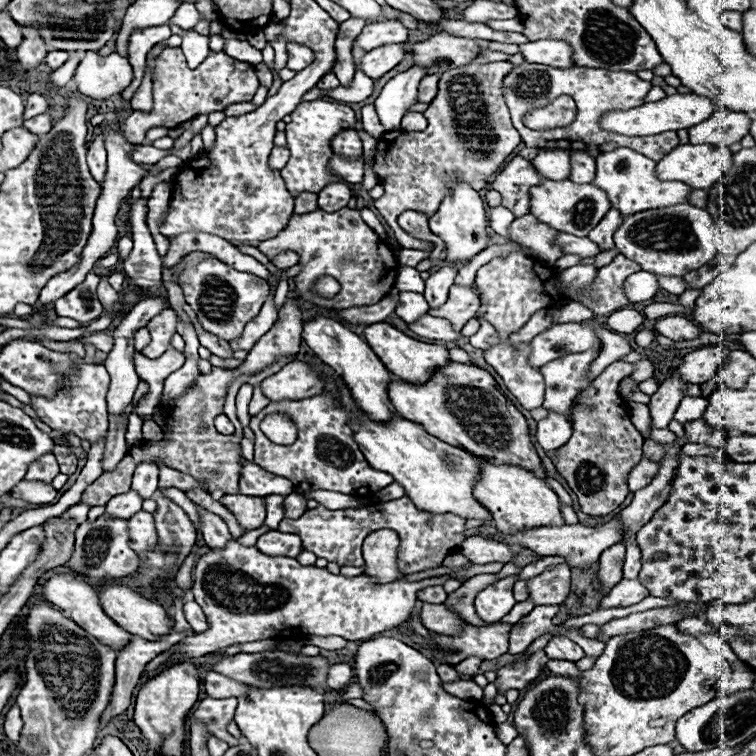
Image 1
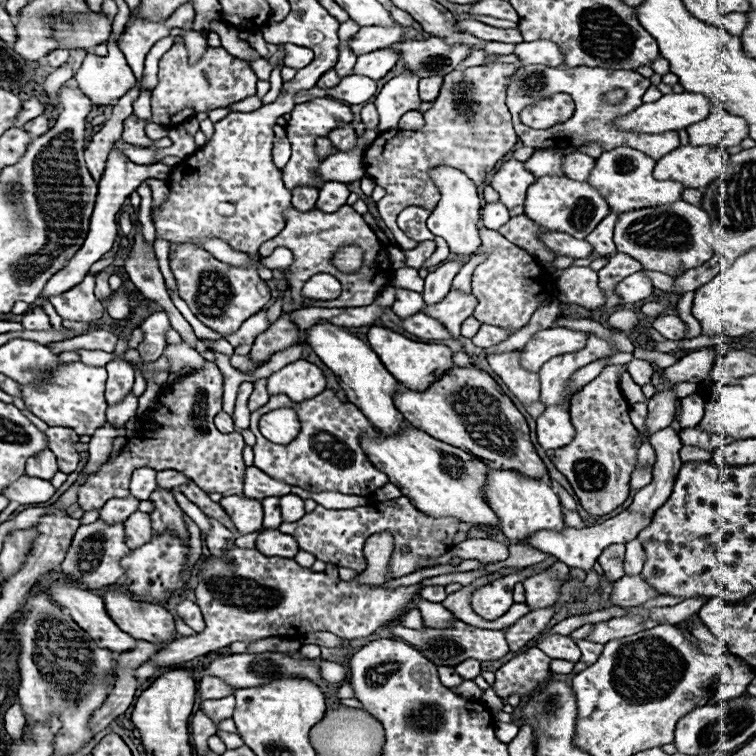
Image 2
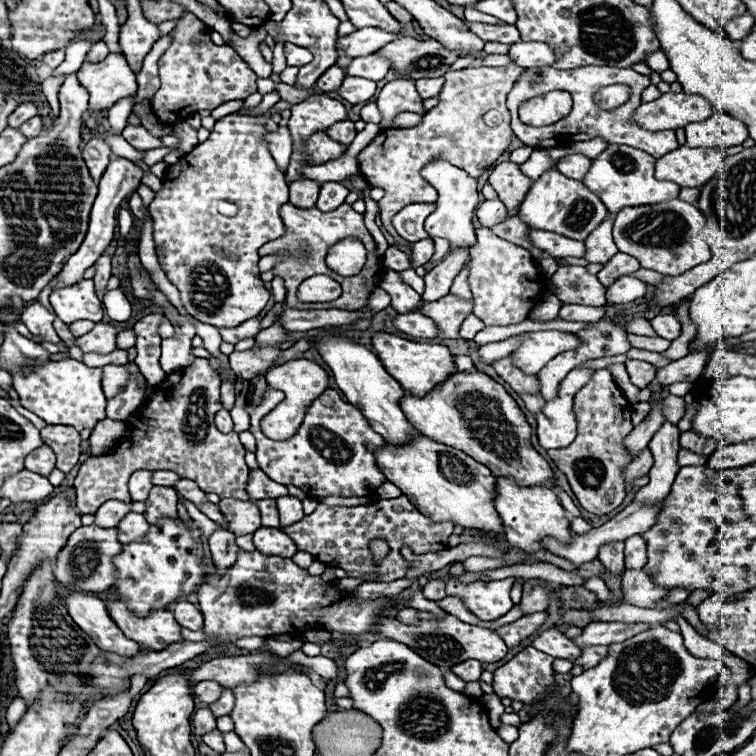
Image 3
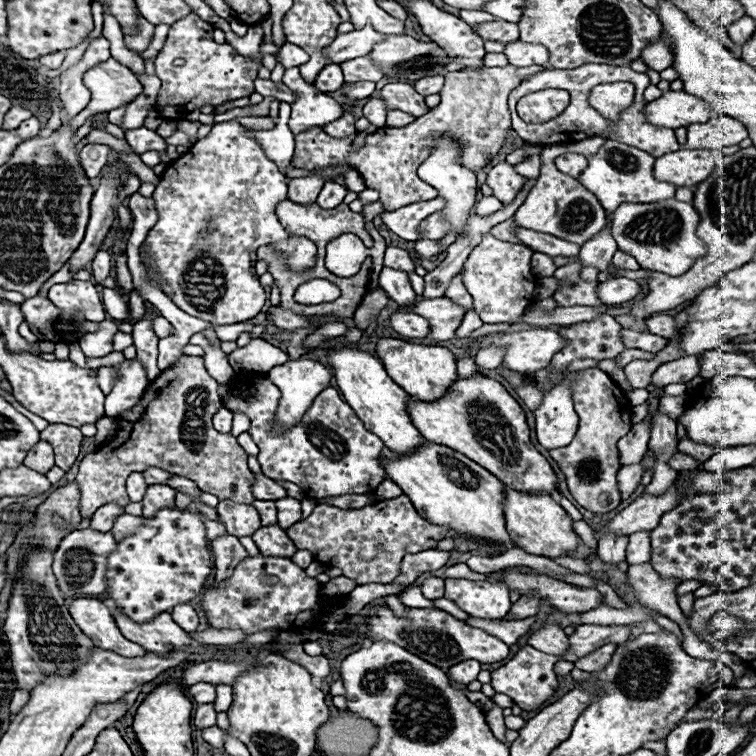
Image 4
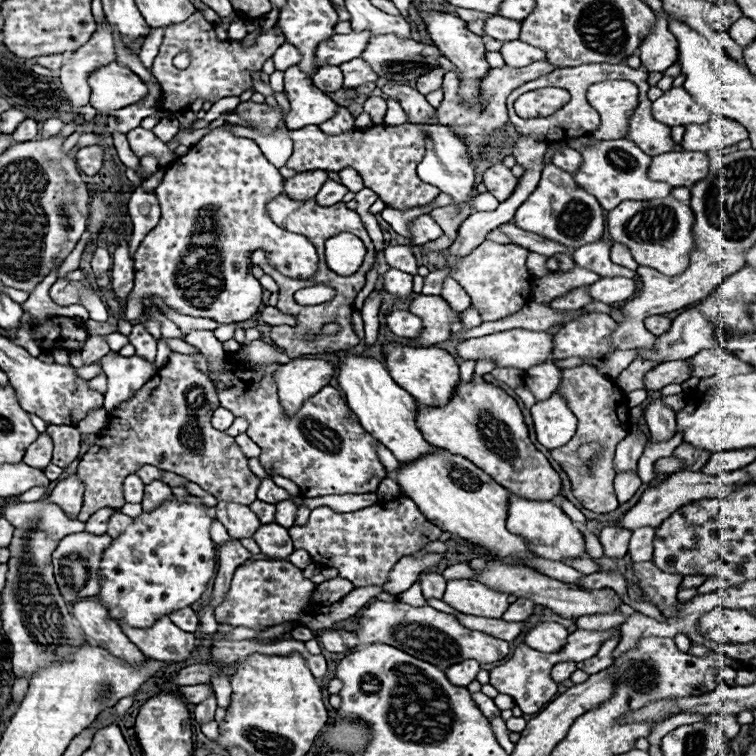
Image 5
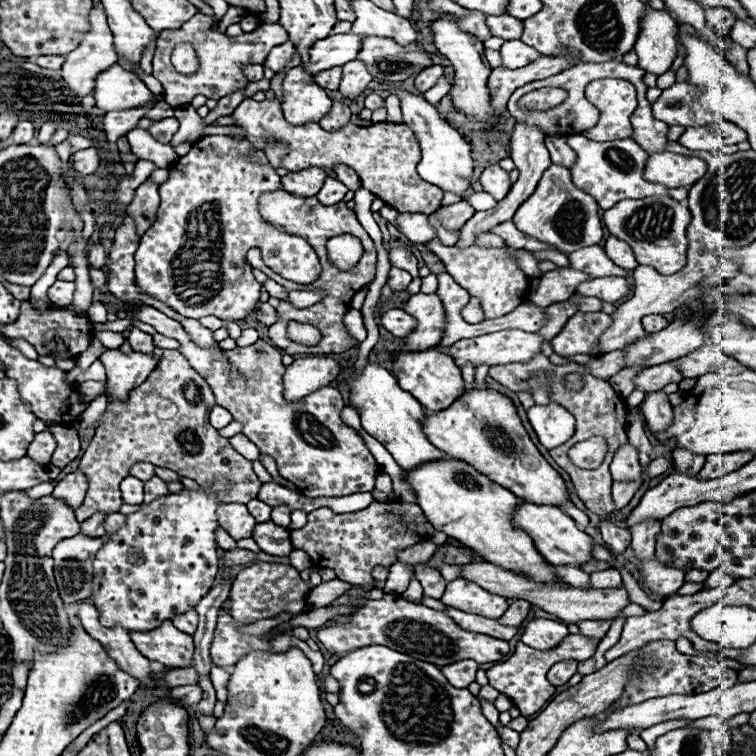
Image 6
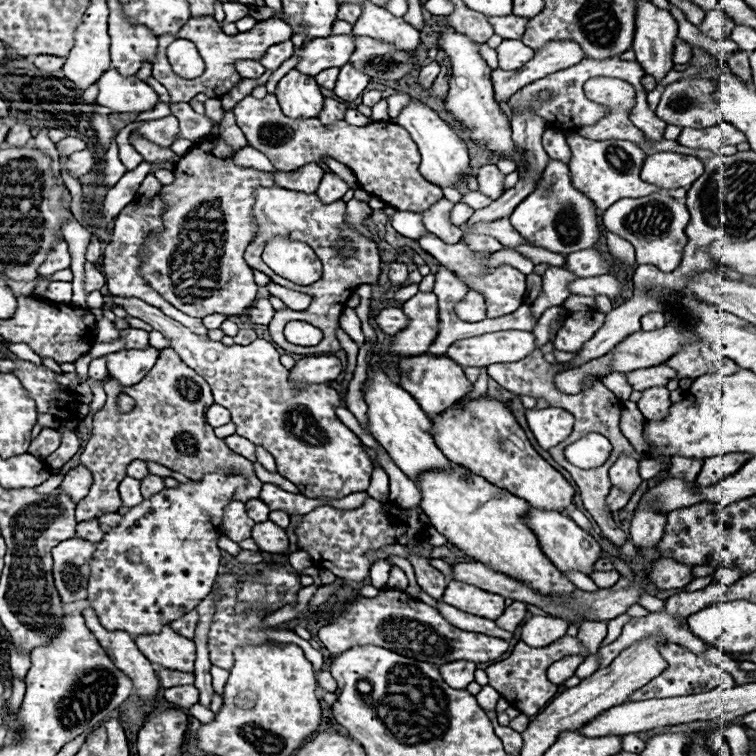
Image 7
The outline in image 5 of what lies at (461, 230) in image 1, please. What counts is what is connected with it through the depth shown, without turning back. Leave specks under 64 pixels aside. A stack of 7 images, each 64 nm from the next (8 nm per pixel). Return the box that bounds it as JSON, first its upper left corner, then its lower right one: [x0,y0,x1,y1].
[410,126,474,246]

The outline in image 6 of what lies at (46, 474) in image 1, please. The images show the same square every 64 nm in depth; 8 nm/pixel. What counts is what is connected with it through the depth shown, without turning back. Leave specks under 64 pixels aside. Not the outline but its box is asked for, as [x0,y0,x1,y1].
[26,430,56,466]

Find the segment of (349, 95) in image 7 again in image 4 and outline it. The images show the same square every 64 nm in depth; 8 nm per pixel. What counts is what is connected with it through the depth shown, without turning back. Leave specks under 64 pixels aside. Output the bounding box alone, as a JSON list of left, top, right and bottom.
[340,56,384,82]

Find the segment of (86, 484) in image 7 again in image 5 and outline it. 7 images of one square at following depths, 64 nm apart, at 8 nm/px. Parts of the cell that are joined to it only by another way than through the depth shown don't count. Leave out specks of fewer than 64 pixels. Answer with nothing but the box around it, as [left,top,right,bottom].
[48,476,84,520]

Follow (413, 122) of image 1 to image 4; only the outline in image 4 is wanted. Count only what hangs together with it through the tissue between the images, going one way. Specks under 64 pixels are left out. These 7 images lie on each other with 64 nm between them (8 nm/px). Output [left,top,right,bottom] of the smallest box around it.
[386,110,416,128]

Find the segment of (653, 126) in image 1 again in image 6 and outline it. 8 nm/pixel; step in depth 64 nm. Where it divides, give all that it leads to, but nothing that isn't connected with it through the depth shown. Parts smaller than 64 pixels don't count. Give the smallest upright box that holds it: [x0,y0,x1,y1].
[652,82,716,126]

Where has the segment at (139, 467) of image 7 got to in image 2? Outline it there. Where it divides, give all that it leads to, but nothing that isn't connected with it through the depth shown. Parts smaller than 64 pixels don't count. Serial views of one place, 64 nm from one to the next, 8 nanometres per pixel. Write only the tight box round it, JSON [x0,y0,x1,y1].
[156,470,190,490]

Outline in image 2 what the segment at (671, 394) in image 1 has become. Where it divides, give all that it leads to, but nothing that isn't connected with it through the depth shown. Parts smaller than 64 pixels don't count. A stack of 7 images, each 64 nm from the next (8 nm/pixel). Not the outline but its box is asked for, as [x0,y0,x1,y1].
[646,386,678,434]

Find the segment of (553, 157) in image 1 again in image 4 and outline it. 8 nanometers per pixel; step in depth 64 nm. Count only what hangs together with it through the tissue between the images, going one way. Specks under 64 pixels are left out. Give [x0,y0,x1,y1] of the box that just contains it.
[516,154,542,178]

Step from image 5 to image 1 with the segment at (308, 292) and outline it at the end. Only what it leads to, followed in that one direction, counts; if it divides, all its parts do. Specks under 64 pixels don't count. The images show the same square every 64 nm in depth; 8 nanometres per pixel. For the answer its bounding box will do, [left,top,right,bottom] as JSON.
[314,276,340,298]

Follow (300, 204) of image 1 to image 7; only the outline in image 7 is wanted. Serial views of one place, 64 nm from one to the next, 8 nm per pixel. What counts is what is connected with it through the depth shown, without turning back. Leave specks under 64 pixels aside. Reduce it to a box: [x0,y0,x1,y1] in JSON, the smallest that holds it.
[274,164,324,194]

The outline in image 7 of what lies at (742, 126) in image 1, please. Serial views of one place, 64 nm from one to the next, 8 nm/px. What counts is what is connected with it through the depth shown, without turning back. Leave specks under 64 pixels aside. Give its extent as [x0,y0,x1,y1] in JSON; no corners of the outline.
[678,120,746,152]

